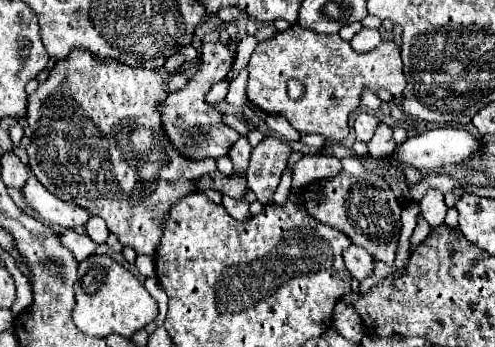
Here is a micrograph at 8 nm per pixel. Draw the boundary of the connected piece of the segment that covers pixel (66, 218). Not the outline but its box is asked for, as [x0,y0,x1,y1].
[16,149,88,229]

